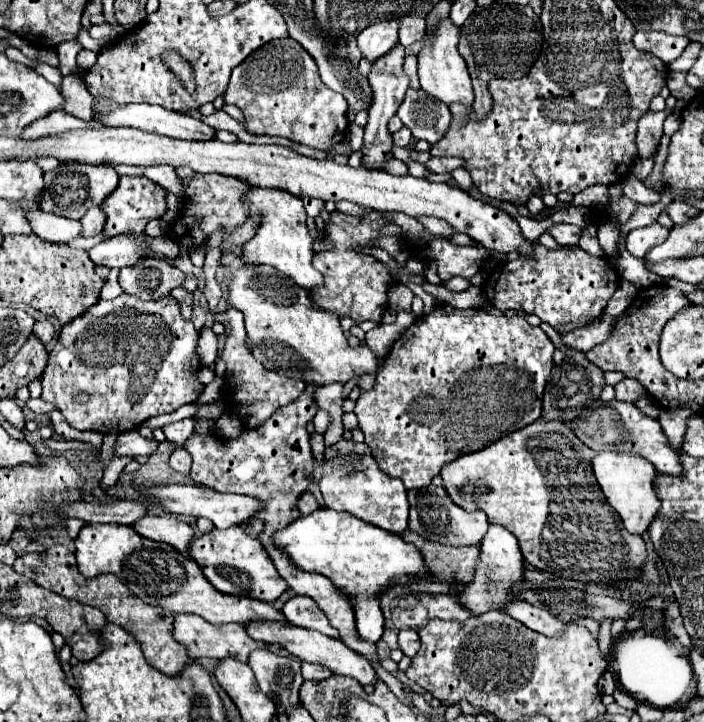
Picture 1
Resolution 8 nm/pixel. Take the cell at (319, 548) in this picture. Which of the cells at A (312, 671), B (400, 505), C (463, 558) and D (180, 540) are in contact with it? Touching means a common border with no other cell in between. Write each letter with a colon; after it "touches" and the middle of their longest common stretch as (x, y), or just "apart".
A: apart
B: touches (363, 520)
C: touches (420, 553)
D: apart

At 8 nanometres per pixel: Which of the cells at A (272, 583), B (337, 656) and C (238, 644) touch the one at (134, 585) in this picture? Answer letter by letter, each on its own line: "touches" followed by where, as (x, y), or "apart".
A: touches (221, 591)
B: touches (264, 620)
C: touches (208, 620)

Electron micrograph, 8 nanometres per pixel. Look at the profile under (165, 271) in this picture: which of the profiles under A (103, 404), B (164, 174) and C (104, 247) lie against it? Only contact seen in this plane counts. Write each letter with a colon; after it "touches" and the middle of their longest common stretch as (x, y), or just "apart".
A: touches (145, 299)
B: apart
C: touches (136, 262)

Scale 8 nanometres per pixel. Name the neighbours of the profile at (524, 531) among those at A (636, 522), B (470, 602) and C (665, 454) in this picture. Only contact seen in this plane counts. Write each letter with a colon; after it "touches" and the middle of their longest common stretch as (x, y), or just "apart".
A: touches (608, 502)
B: touches (514, 537)
C: touches (580, 439)

